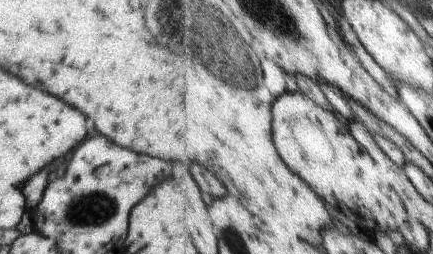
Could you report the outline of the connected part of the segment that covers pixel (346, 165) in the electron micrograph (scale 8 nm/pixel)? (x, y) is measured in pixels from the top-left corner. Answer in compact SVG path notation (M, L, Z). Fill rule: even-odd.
M287 91L274 102L274 143L276 149L286 155L286 163L290 163L290 169L298 171L298 175L302 175L326 201L358 213L362 209L362 217L366 217L363 221L371 219L373 229L385 234L390 230L399 231L398 227L401 225L410 226L411 214L406 201L387 181L387 176L380 170L373 155L353 134L351 125L346 125L342 119L336 117L333 110L323 108L304 92Z

